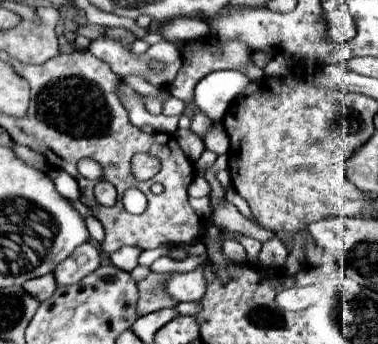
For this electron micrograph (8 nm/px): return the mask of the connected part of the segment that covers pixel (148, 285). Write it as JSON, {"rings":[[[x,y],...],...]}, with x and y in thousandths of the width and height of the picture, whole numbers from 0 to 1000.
{"rings":[[[399,794],[378,817],[362,823],[368,834],[368,881],[362,916],[389,916],[437,892],[463,892],[468,875],[437,846],[437,823],[447,817],[452,794]]]}

